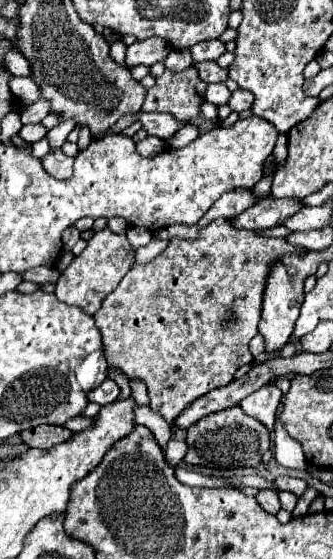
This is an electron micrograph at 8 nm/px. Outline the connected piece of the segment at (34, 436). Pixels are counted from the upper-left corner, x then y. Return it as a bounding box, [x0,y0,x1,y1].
[19,425,71,449]

